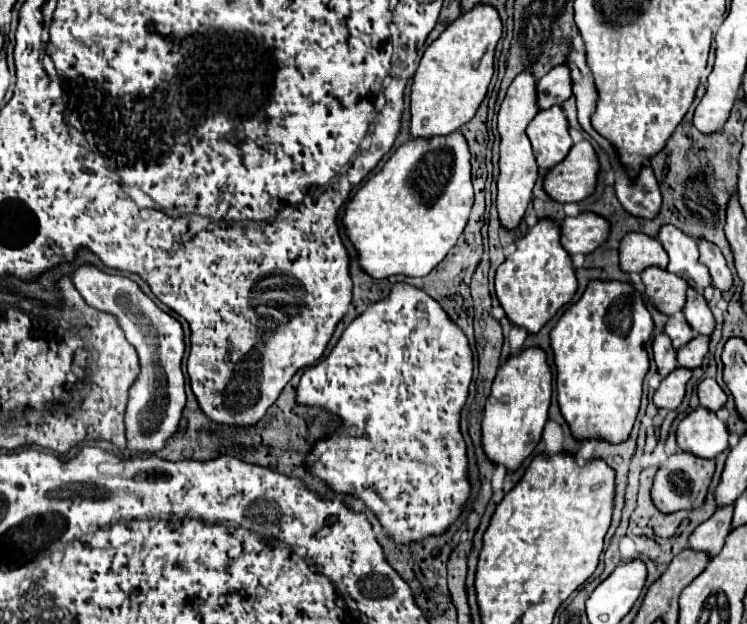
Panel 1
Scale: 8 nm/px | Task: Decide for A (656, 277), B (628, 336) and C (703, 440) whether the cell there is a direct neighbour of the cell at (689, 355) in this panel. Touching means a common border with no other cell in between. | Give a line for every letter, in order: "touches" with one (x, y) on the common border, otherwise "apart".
A: apart
B: apart
C: apart

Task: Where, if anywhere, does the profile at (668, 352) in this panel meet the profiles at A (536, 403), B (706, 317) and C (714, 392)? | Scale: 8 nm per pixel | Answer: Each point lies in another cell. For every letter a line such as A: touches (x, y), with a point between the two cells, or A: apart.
A: apart
B: apart
C: apart

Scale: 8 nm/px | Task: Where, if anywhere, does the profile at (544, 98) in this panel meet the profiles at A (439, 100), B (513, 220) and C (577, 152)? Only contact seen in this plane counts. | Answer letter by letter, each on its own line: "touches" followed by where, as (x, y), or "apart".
A: apart
B: touches (536, 94)
C: apart

